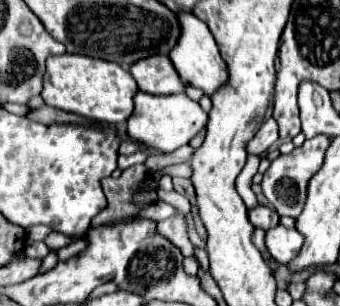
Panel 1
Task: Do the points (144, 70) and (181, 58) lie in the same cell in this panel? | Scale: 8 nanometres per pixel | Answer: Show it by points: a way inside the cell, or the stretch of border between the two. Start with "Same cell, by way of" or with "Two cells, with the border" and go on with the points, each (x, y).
Two cells, with the border (168, 55), (180, 79), (187, 86)

